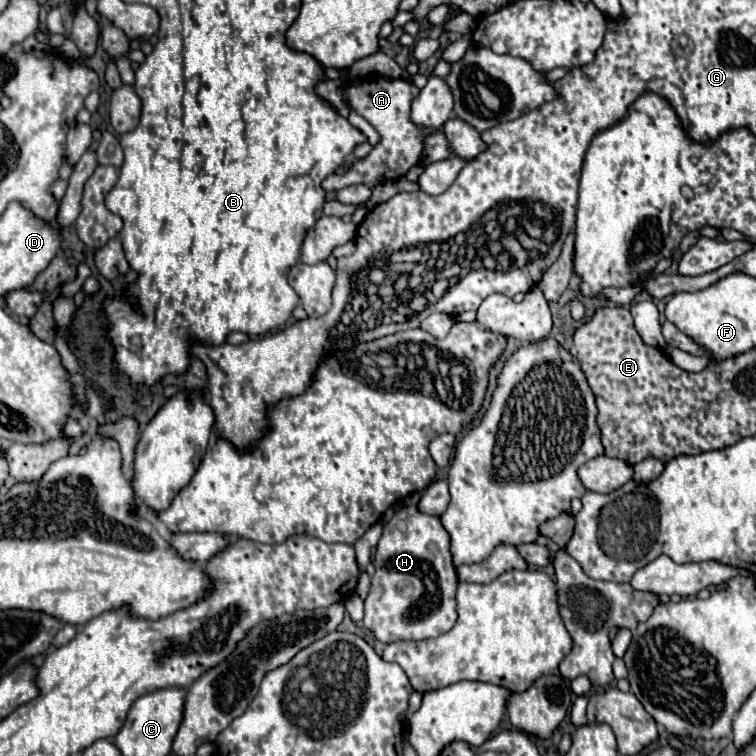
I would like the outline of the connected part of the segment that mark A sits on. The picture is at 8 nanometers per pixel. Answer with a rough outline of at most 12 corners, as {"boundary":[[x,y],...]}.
{"boundary":[[374,74],[348,84],[346,104],[380,134],[366,158],[322,184],[374,188],[420,164],[410,120],[418,88]]}

